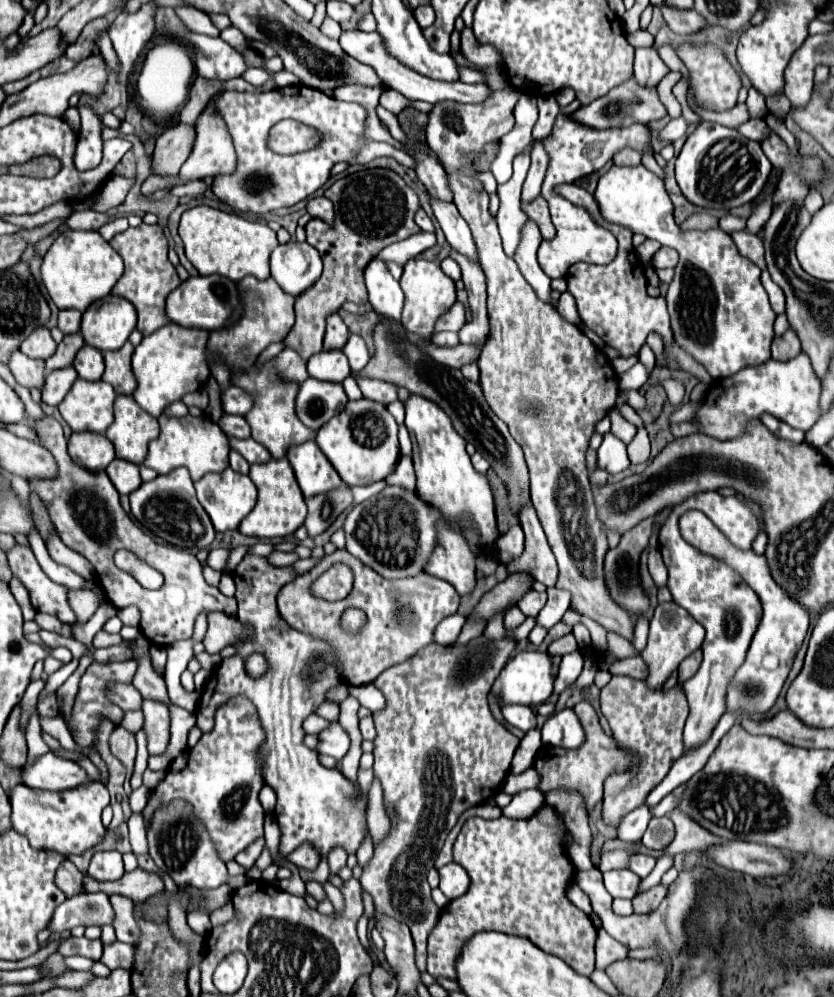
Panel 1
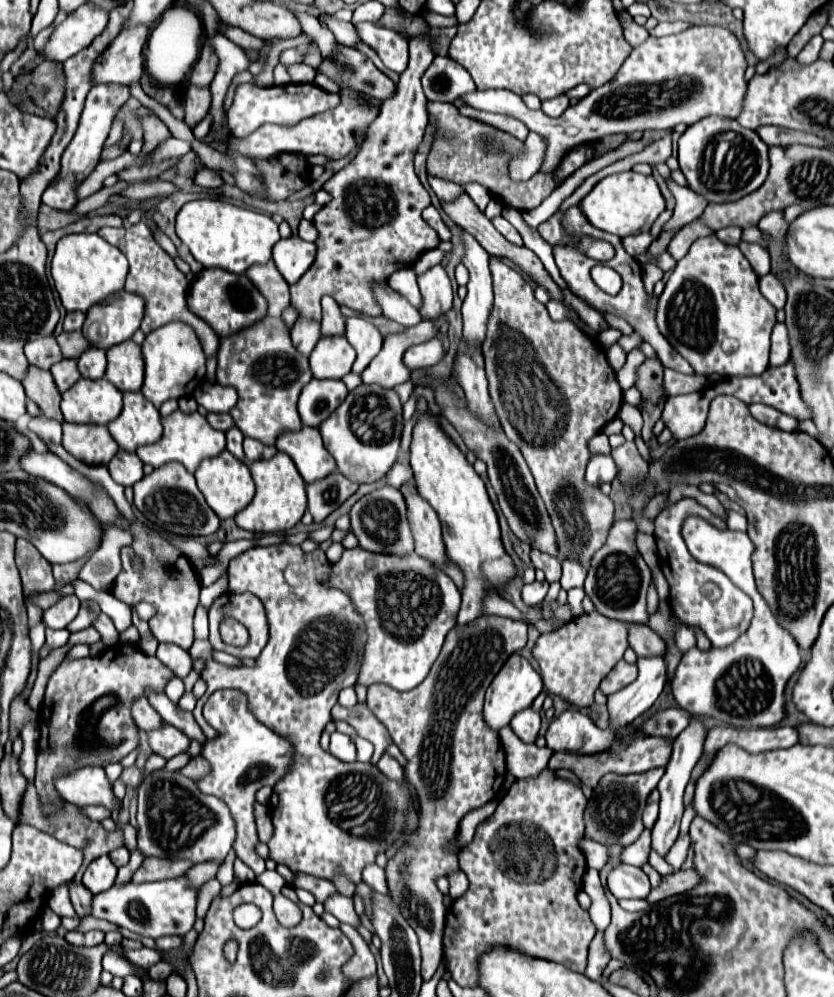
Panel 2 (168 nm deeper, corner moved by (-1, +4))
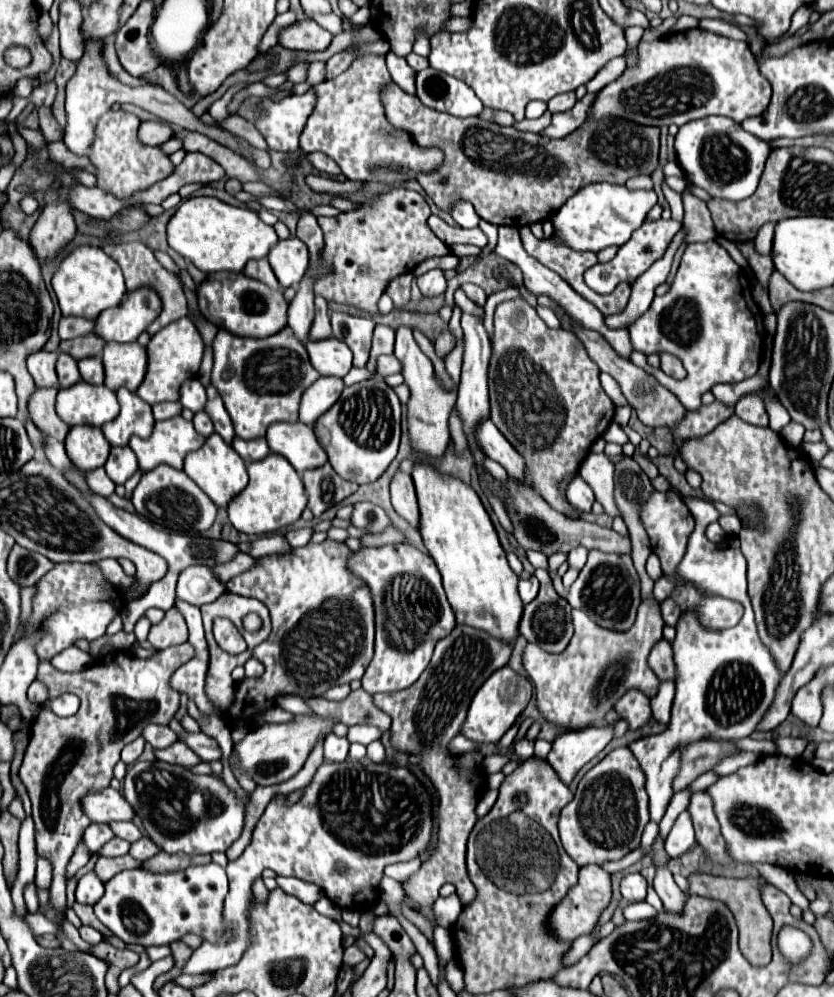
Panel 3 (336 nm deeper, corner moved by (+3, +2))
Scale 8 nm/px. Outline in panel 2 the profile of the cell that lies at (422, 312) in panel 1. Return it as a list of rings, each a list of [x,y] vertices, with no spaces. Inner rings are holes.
[[[433,266],[421,276],[417,276],[423,304],[419,314],[423,320],[433,320],[447,314],[453,306],[453,288],[443,266]]]

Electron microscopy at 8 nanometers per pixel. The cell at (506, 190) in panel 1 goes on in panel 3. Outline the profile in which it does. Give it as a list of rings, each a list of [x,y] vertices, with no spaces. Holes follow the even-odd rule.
[[[587,92],[581,100],[577,100],[577,104],[569,112],[553,114],[551,126],[545,128],[541,134],[547,138],[565,138],[573,130],[577,130],[585,122],[585,110],[589,110],[589,102],[593,102],[593,98],[595,94]]]

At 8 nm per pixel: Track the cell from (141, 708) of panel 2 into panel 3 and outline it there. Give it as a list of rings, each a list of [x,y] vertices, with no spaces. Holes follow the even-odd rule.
[[[145,726],[143,730],[143,738],[153,746],[153,748],[167,748],[173,742],[177,742],[177,734],[169,728],[169,726]]]

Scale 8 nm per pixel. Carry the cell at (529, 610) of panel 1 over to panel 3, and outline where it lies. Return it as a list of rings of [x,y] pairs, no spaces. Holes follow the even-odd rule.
[[[531,576],[529,580],[519,580],[517,590],[519,590],[519,596],[521,596],[523,604],[529,604],[537,596],[537,592],[539,592],[539,582],[537,582],[535,576]]]

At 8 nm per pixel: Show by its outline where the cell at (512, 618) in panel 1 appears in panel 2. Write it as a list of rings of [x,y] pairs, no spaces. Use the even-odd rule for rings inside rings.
[[[479,616],[471,624],[455,626],[453,630],[449,630],[443,650],[435,660],[431,672],[413,690],[397,692],[395,688],[387,688],[387,684],[371,684],[367,688],[367,706],[379,718],[379,722],[389,730],[393,742],[407,758],[407,764],[403,766],[405,778],[415,788],[417,802],[419,802],[419,822],[417,828],[413,830],[413,838],[411,842],[409,840],[403,842],[399,852],[393,858],[389,858],[385,874],[387,874],[389,896],[393,898],[403,918],[411,924],[411,928],[419,936],[421,958],[423,958],[421,964],[423,980],[429,980],[443,960],[441,938],[445,926],[445,904],[443,904],[443,894],[435,886],[435,878],[447,876],[449,872],[459,868],[457,856],[447,854],[443,846],[451,842],[453,836],[457,834],[459,820],[467,812],[493,800],[505,780],[507,768],[505,768],[503,744],[499,740],[499,734],[493,732],[493,728],[489,728],[483,718],[485,690],[491,684],[493,676],[501,670],[505,660],[525,644],[527,644],[527,624],[523,620],[513,620],[503,616]]]

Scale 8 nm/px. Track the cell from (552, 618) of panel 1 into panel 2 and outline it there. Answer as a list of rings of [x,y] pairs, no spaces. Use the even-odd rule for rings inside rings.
[[[563,560],[563,576],[561,576],[561,586],[563,590],[571,590],[571,588],[581,588],[585,580],[583,568],[581,564],[573,562],[573,560]]]

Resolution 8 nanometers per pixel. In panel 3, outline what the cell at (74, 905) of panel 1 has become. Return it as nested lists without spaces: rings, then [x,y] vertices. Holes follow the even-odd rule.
[[[211,862],[205,866],[189,866],[185,870],[153,874],[149,870],[123,870],[115,874],[109,882],[105,882],[105,894],[95,904],[95,916],[123,942],[141,944],[141,946],[163,946],[181,940],[185,934],[197,934],[207,942],[221,942],[221,934],[229,938],[229,930],[225,930],[223,922],[223,900],[229,892],[229,882],[225,868]]]

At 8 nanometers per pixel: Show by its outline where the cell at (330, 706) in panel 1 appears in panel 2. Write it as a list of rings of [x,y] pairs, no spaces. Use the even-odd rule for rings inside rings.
[[[335,704],[333,710],[333,720],[351,720],[351,726],[355,728],[357,736],[369,740],[375,746],[375,754],[371,758],[371,764],[375,766],[379,758],[385,754],[387,744],[391,742],[387,728],[373,716],[373,712],[365,704],[357,704],[355,708],[343,708],[341,704]]]

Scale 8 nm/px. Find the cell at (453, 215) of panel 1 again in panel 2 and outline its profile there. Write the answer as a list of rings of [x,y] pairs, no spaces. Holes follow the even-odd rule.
[[[461,230],[461,242],[465,246],[463,264],[469,270],[467,298],[463,300],[463,334],[473,344],[483,344],[485,340],[485,324],[493,304],[491,290],[491,270],[489,270],[489,254],[469,232]]]

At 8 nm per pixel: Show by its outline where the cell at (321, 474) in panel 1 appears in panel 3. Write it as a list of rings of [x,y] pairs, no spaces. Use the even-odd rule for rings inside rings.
[[[279,422],[269,426],[267,442],[271,452],[285,456],[297,474],[303,474],[309,468],[319,468],[327,462],[327,454],[317,442],[313,428],[303,422]]]

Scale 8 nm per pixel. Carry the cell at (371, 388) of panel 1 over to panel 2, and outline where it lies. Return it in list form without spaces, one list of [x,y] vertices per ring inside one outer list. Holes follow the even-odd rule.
[[[423,320],[421,324],[407,328],[401,334],[387,336],[381,352],[371,360],[371,364],[363,370],[363,384],[379,384],[383,388],[395,388],[411,378],[411,372],[403,368],[403,354],[409,346],[435,338],[439,328],[431,320]]]

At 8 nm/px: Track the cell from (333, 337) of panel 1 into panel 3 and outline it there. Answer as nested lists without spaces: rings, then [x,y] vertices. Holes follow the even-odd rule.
[[[315,296],[315,320],[309,330],[309,340],[323,340],[331,338],[331,324],[329,324],[329,308],[325,298]]]

